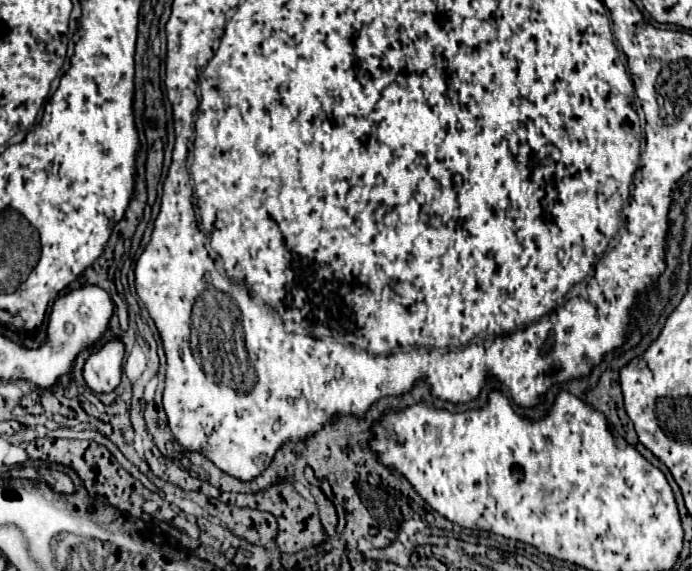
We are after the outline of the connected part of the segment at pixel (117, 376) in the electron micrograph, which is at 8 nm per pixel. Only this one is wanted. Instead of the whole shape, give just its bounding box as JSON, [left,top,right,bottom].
[82,337,124,393]

